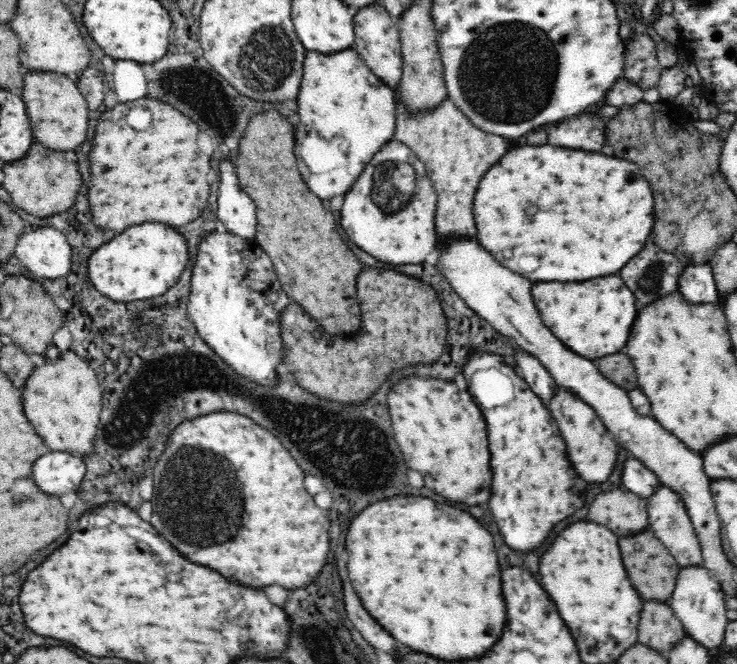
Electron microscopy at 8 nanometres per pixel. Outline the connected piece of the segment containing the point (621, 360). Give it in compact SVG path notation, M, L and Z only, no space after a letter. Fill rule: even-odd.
M612 354L604 356L598 362L594 362L597 370L602 370L602 376L613 382L616 386L622 386L622 390L634 390L636 388L636 372L626 354Z

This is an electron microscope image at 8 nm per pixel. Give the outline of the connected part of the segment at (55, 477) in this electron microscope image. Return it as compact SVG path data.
M52 450L36 460L34 482L44 494L62 498L80 492L85 472L83 459L72 453Z

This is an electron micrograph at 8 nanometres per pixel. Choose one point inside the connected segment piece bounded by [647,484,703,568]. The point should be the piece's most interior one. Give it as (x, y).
(668, 519)

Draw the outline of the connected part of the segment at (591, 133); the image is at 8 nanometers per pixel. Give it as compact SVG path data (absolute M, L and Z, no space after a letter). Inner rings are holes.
M587 110L580 115L566 118L562 124L554 123L554 126L544 126L548 128L548 144L550 146L558 146L558 148L572 148L572 150L598 150L605 144L604 138L604 118L594 117L591 118L591 110Z

